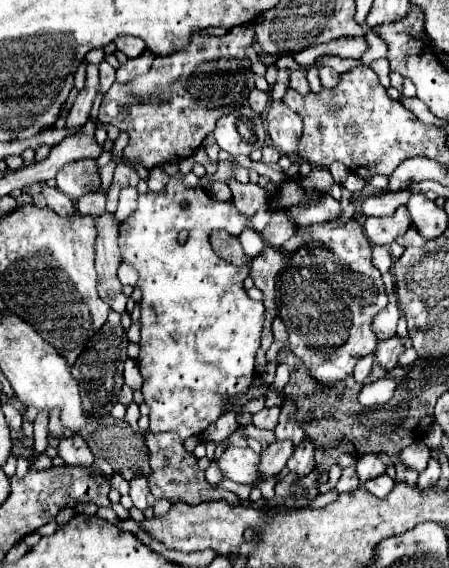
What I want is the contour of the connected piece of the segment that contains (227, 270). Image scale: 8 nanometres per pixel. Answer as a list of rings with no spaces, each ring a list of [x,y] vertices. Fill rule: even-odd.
[[[178,172],[176,176],[170,178],[170,182],[166,184],[164,190],[148,192],[148,194],[140,196],[138,210],[126,222],[120,224],[118,244],[120,244],[122,260],[132,264],[140,272],[138,286],[142,288],[142,318],[140,318],[142,320],[142,340],[140,340],[138,368],[140,368],[140,374],[144,378],[144,384],[142,384],[140,392],[144,396],[144,402],[150,406],[150,432],[154,432],[154,434],[158,434],[158,432],[176,432],[182,440],[186,440],[188,436],[202,434],[210,424],[214,424],[226,412],[226,406],[236,404],[236,398],[250,388],[250,384],[254,380],[254,356],[256,356],[256,350],[260,348],[264,306],[262,306],[262,302],[254,302],[252,298],[248,298],[248,294],[242,286],[244,278],[248,276],[248,266],[234,266],[234,264],[222,260],[220,256],[216,256],[212,252],[212,246],[210,246],[210,240],[208,240],[212,230],[228,230],[230,234],[232,232],[242,232],[244,228],[250,226],[250,220],[246,216],[242,216],[232,202],[220,202],[220,200],[212,198],[208,192],[204,192],[198,186],[196,188],[186,188],[182,184],[182,178],[184,178],[184,174]]]

